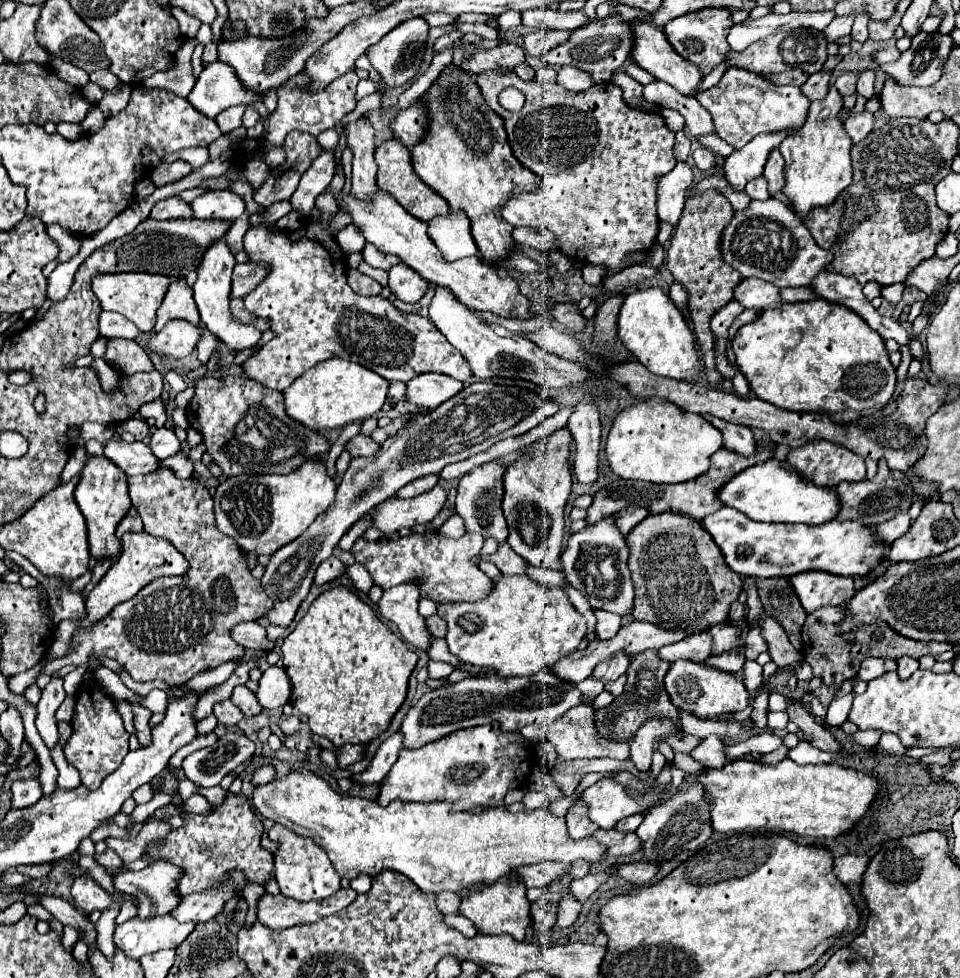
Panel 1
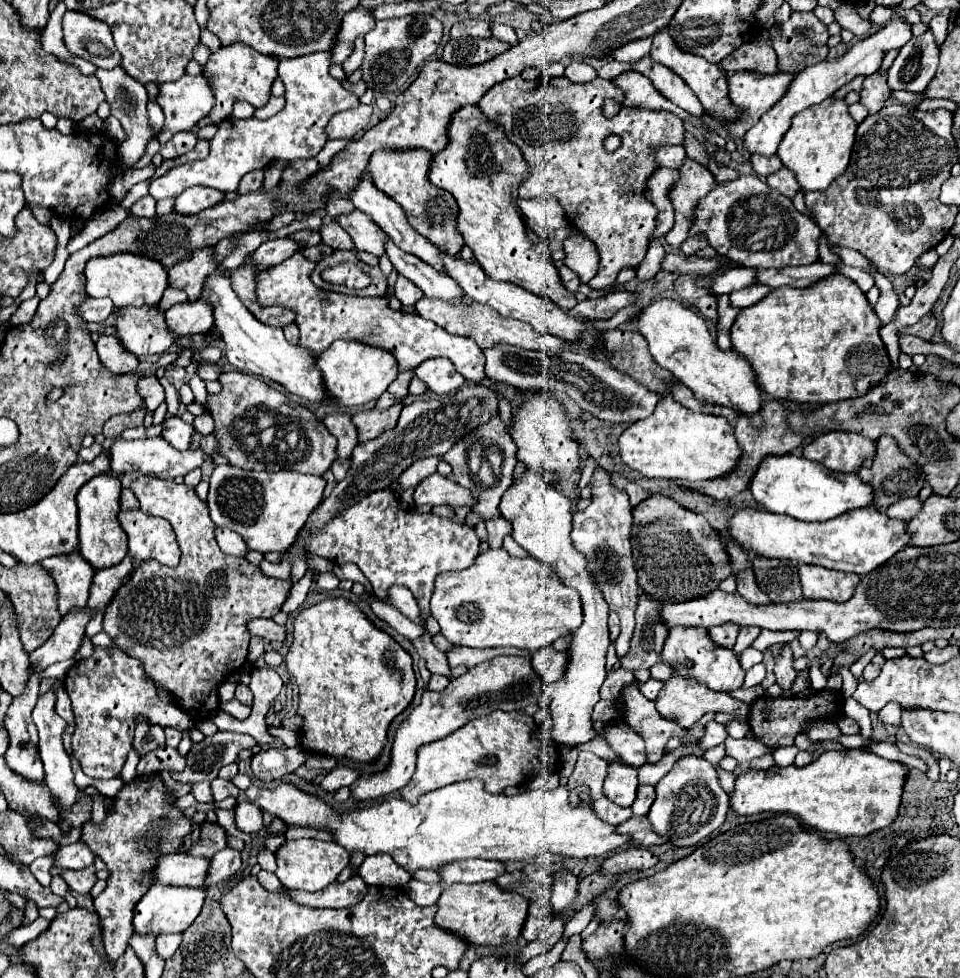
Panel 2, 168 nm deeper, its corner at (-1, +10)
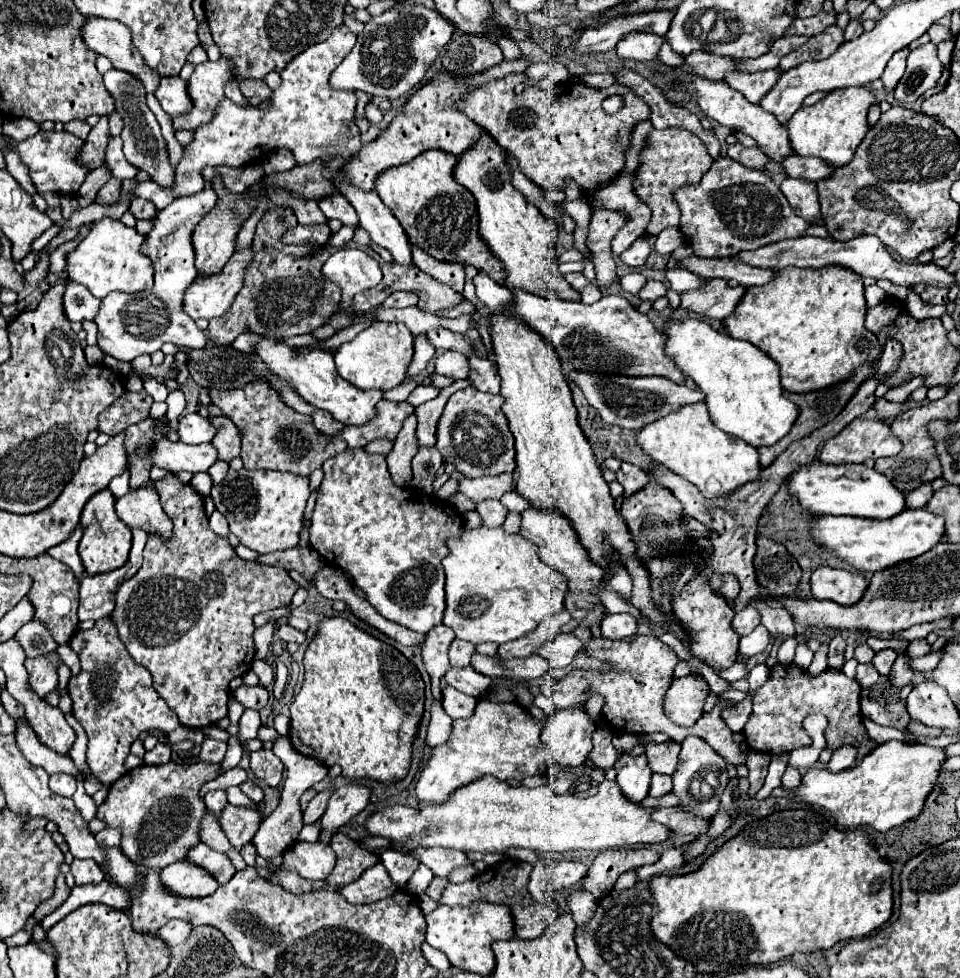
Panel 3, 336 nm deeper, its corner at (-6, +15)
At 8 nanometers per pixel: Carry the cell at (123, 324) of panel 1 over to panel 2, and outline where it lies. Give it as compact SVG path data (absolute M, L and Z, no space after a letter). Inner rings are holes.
M85 299L85 303L79 305L79 315L85 319L85 321L97 321L97 323L103 323L111 311L115 309L115 305L107 299Z

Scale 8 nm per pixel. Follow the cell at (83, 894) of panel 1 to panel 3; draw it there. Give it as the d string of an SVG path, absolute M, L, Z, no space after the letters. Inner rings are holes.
M74 858L74 862L70 864L72 874L76 878L76 884L98 884L104 880L104 872L100 872L100 868L96 868L94 860L78 860Z

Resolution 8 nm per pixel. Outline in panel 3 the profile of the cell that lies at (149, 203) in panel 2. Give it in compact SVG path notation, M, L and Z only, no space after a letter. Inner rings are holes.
M134 200L128 210L136 220L150 220L156 214L156 208L152 206L152 202L146 202L146 200Z

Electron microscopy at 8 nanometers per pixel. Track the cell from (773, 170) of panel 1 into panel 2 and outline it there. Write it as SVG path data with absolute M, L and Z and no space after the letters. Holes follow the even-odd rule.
M781 167L779 171L771 173L767 177L767 185L771 185L773 189L777 189L779 193L787 195L787 197L793 197L797 191L799 191L799 183L795 181L795 175L791 169L787 167Z

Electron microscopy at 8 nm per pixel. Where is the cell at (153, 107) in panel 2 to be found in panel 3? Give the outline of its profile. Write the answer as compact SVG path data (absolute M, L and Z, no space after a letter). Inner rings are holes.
M88 16L88 22L84 24L84 42L96 54L106 56L116 70L124 70L136 76L144 84L146 92L156 90L160 74L146 66L142 54L132 44L130 30L124 24L116 20Z

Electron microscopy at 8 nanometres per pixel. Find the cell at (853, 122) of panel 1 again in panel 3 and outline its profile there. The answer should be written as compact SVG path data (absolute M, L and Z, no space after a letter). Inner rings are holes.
M904 48L904 50L896 52L896 54L890 58L890 62L888 62L888 66L886 66L884 74L882 74L884 88L886 88L888 92L892 92L892 88L896 88L898 80L902 78L904 68L906 68L906 58L908 58L908 54L910 54L910 48Z

